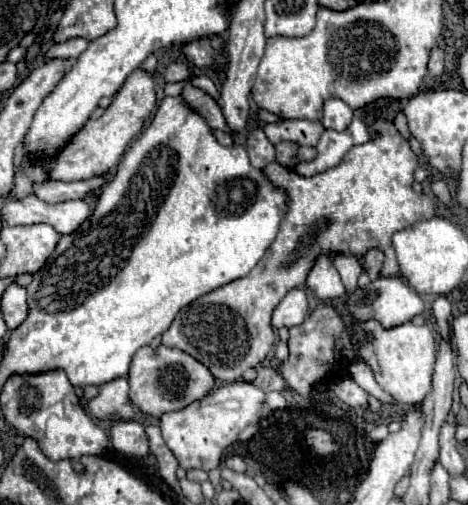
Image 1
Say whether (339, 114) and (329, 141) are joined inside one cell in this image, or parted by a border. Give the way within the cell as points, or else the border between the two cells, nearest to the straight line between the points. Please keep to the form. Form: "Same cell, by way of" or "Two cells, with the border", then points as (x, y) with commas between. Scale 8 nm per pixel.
Two cells, with the border (325, 129), (331, 128), (337, 131), (345, 130), (350, 125), (350, 122), (353, 120), (353, 117), (355, 115)

